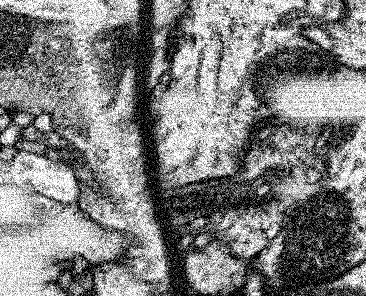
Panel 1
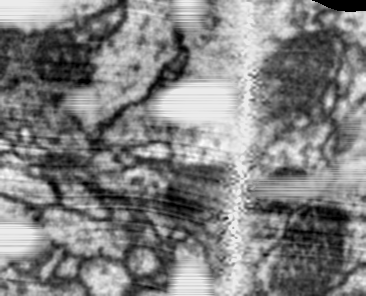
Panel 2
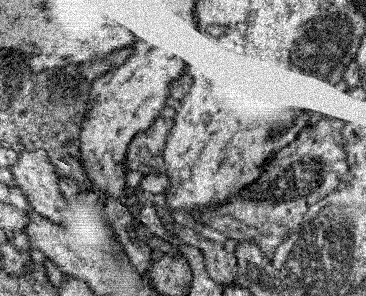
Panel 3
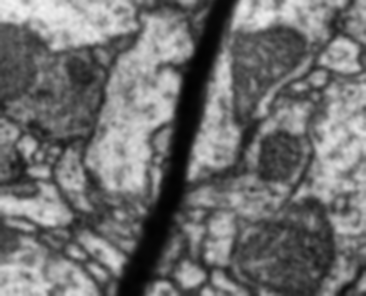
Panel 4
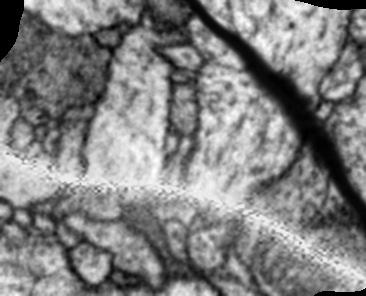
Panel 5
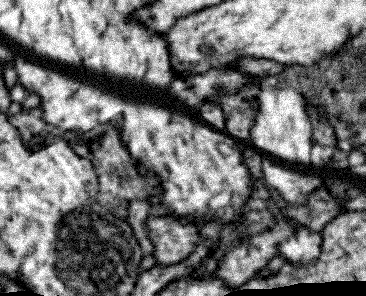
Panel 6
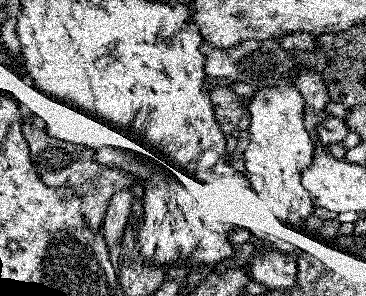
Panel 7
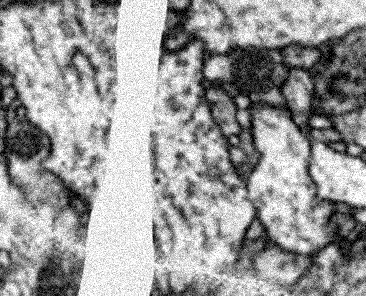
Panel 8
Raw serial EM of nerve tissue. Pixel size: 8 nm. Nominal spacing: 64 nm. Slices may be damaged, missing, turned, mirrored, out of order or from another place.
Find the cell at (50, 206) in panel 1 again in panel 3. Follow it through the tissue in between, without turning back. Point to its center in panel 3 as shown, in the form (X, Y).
(72, 258)

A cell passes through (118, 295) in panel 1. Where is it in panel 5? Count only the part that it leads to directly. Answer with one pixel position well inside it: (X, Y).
(93, 266)

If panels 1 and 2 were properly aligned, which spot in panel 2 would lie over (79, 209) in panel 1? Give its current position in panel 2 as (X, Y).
(67, 211)

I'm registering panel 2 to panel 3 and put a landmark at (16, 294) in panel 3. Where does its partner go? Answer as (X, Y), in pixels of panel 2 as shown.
(26, 280)

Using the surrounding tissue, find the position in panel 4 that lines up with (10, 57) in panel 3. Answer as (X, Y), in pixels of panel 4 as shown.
(22, 35)

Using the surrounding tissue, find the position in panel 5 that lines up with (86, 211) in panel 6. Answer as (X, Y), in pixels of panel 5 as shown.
(331, 226)

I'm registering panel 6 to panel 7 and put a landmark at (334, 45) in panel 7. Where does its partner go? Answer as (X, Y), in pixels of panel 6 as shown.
(307, 81)

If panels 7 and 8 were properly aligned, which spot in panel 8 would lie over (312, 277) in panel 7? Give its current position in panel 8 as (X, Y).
(327, 269)

